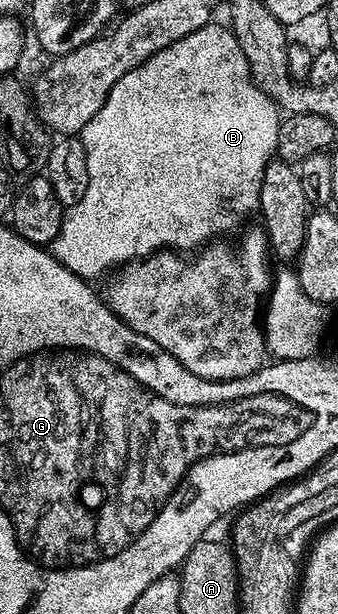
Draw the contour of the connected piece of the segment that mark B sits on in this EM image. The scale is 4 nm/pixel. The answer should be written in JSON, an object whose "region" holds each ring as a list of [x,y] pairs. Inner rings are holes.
{"region":[[[212,21],[206,27],[189,33],[189,37],[177,41],[171,47],[161,49],[161,53],[149,57],[149,61],[145,61],[137,69],[125,73],[125,77],[121,77],[121,81],[113,85],[105,105],[101,105],[101,109],[97,109],[95,116],[83,126],[81,138],[87,162],[85,193],[81,201],[64,210],[60,232],[49,244],[52,257],[61,261],[65,269],[77,273],[82,279],[95,281],[98,275],[106,276],[125,263],[133,263],[136,259],[144,259],[147,255],[154,255],[155,252],[164,249],[180,253],[194,252],[216,237],[226,236],[223,235],[226,231],[238,232],[244,226],[242,223],[251,214],[254,216],[258,212],[261,177],[265,177],[265,169],[276,154],[281,112],[275,106],[275,102],[252,81],[249,61],[245,61],[245,53],[241,53],[241,45],[237,45],[237,37],[230,26],[218,27],[217,23]]]}

